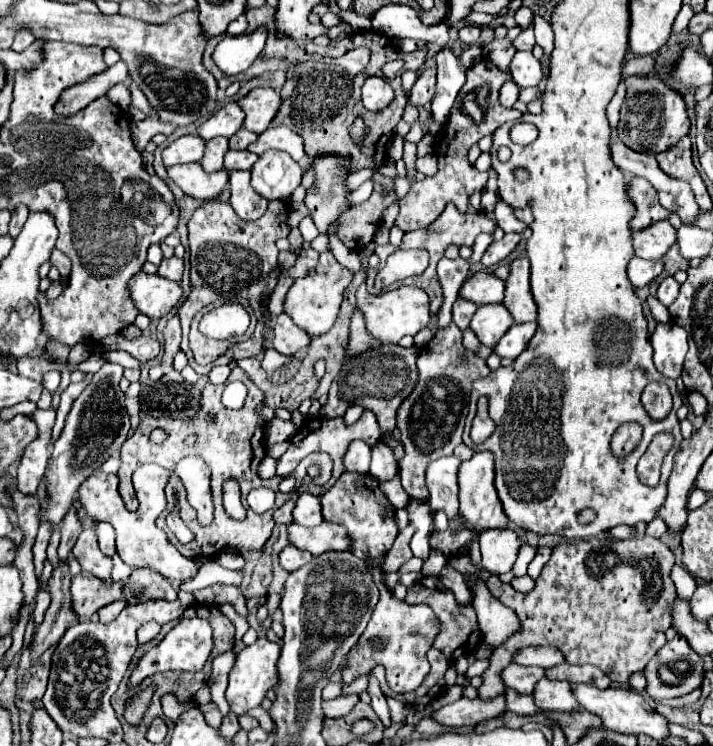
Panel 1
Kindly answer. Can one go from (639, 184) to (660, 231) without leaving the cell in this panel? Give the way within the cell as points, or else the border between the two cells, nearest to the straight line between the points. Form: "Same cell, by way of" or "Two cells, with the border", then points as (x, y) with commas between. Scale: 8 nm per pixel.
Two cells, with the border (632, 231), (645, 230), (645, 228), (652, 226), (653, 224), (655, 224), (655, 222), (660, 222), (661, 220), (669, 219)

